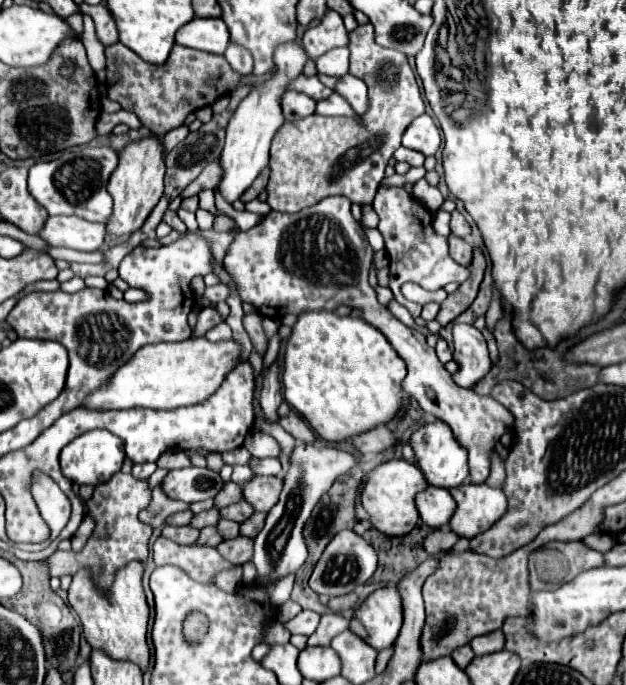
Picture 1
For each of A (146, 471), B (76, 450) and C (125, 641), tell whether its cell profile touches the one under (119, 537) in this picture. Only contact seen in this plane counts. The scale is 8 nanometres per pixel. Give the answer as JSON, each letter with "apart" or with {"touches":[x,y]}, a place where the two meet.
{"A":{"touches":[136,477]},"B":{"touches":[107,481]},"C":{"touches":[113,578]}}

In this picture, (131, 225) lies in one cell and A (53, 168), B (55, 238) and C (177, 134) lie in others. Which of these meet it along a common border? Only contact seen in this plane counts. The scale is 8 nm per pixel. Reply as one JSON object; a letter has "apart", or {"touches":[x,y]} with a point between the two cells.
{"A":{"touches":[107,188]},"B":{"touches":[106,229]},"C":{"touches":[162,145]}}

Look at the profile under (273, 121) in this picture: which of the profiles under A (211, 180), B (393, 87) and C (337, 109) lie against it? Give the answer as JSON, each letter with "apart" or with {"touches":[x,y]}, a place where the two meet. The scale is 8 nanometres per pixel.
{"A":{"touches":[222,172]},"B":{"touches":[271,142]},"C":"apart"}

